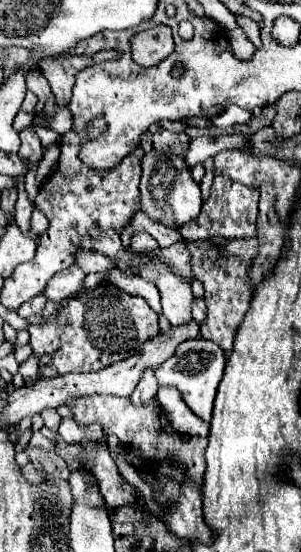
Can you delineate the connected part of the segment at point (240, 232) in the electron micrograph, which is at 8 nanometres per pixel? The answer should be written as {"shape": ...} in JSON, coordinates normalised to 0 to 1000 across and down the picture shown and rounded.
{"shape":[[[714,319],[701,337],[701,355],[688,370],[674,370],[674,384],[661,388],[654,402],[635,402],[628,409],[608,409],[605,429],[674,435],[674,431],[841,431],[854,424],[847,402],[854,402],[854,370],[860,370],[860,344],[801,337],[787,330],[761,330],[761,322]]]}

